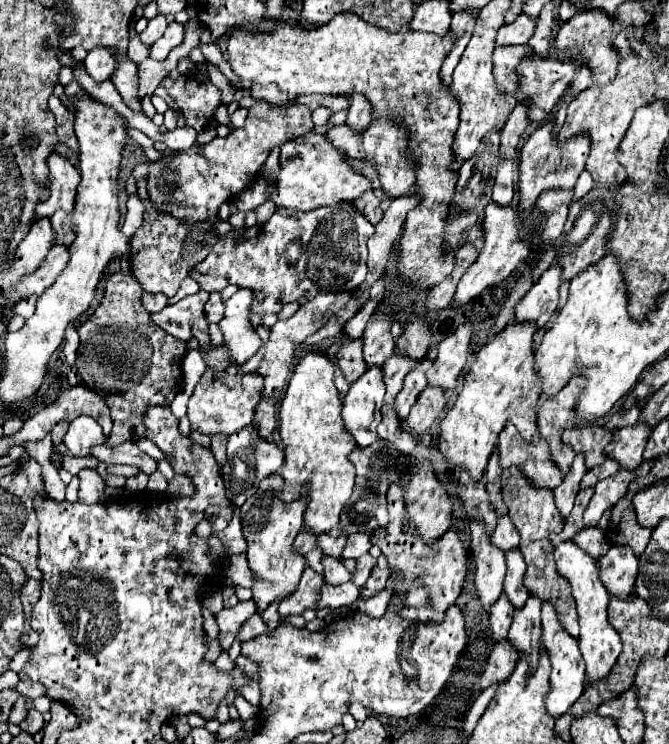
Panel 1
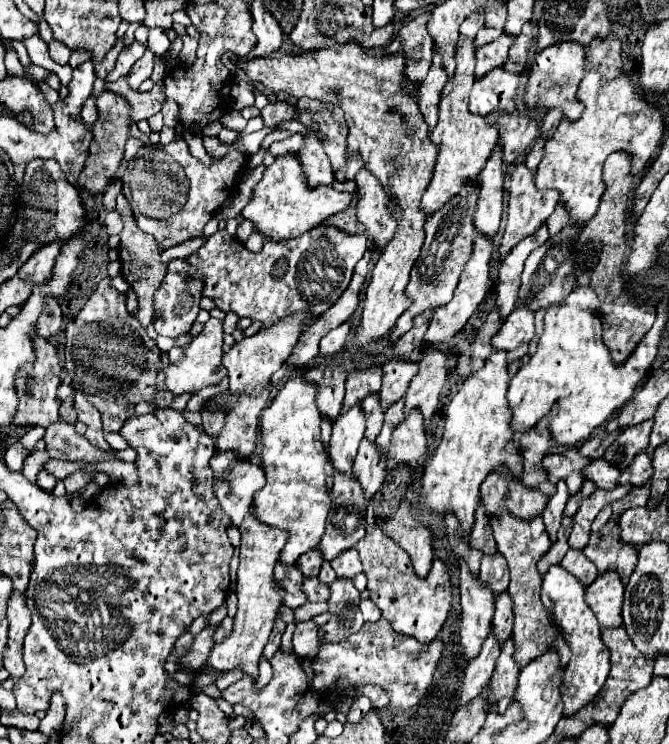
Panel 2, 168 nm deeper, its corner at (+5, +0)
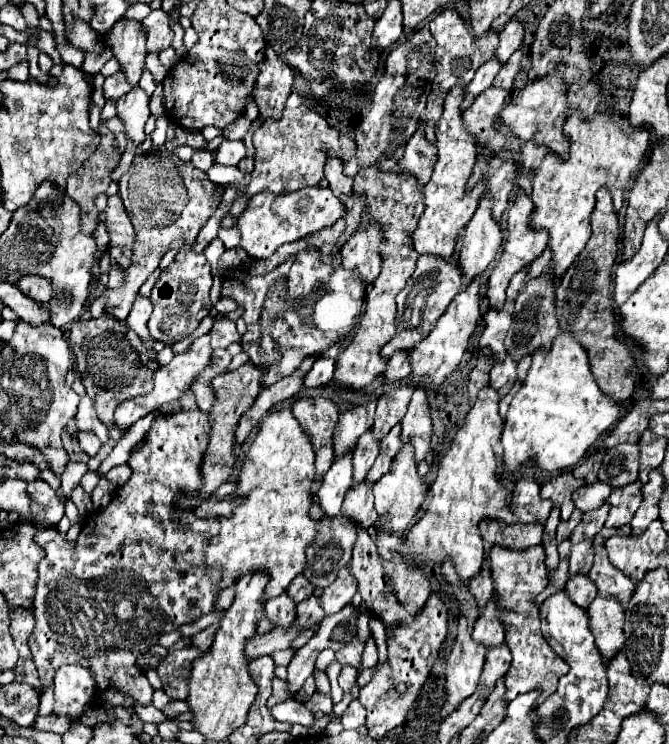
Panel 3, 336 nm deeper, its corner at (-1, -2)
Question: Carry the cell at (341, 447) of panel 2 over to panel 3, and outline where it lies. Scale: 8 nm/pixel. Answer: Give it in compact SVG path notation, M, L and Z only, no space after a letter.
M354 451L344 453L342 457L334 459L330 469L324 475L324 483L318 489L318 499L322 505L322 511L330 517L340 515L340 507L344 501L344 495L348 487L352 485L352 455Z

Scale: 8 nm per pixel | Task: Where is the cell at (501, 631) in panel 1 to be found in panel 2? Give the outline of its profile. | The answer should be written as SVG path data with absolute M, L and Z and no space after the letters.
M488 635L484 645L482 645L482 653L480 657L476 657L474 661L468 663L466 671L464 671L464 679L462 679L462 689L460 689L460 701L458 707L470 703L474 697L478 697L482 693L482 689L490 683L492 671L494 671L494 663L500 655L500 647L498 641L494 639L494 635Z

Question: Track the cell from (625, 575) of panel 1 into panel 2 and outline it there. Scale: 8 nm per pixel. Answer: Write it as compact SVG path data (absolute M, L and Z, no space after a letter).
M608 571L598 577L590 587L586 587L586 601L594 611L600 629L612 629L622 625L622 601L624 601L624 585L618 573Z

